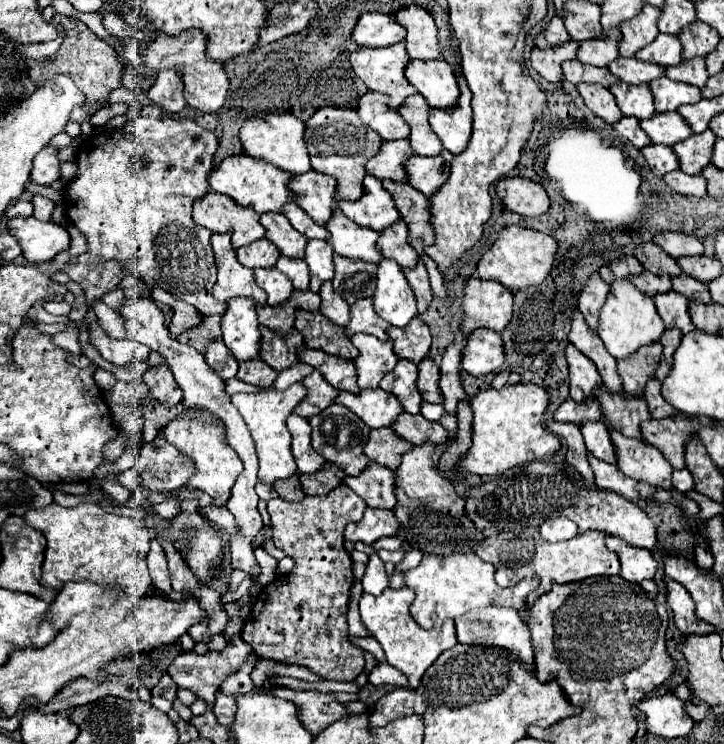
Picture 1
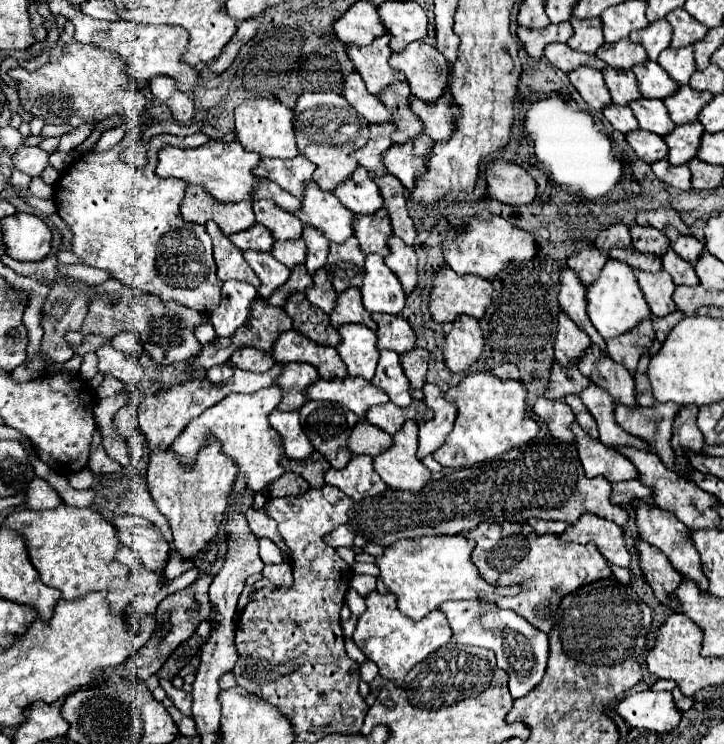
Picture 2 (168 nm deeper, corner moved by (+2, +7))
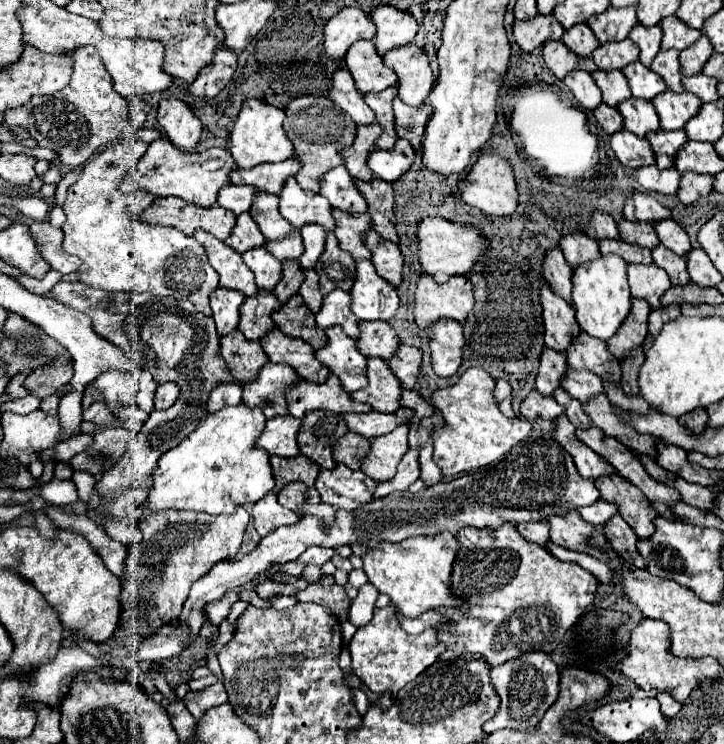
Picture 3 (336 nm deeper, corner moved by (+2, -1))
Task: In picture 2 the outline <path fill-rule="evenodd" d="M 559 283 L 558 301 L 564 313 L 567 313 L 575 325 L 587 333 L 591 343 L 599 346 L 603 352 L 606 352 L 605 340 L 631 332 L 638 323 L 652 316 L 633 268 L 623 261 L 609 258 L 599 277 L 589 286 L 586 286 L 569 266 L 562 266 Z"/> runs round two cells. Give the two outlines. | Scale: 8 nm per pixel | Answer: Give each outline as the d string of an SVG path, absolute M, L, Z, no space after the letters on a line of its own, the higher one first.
M613 258L607 260L599 277L591 285L586 286L586 311L596 332L603 336L603 340L631 332L638 323L652 316L633 268Z
M569 266L560 268L560 290L558 301L564 313L575 322L575 325L582 329L590 338L591 343L599 346L599 349L606 352L605 340L596 332L595 326L589 320L586 311L586 285L573 272Z

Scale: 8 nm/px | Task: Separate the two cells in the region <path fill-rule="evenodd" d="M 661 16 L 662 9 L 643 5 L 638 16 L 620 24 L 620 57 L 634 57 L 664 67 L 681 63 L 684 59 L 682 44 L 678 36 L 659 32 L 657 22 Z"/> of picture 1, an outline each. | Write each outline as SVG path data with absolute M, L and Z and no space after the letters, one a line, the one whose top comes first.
M643 5L638 16L619 25L622 34L619 42L620 57L633 58L635 53L649 46L660 34L657 22L662 16L662 9L656 6Z
M660 33L649 46L637 51L634 58L664 67L675 66L684 59L683 47L678 36Z

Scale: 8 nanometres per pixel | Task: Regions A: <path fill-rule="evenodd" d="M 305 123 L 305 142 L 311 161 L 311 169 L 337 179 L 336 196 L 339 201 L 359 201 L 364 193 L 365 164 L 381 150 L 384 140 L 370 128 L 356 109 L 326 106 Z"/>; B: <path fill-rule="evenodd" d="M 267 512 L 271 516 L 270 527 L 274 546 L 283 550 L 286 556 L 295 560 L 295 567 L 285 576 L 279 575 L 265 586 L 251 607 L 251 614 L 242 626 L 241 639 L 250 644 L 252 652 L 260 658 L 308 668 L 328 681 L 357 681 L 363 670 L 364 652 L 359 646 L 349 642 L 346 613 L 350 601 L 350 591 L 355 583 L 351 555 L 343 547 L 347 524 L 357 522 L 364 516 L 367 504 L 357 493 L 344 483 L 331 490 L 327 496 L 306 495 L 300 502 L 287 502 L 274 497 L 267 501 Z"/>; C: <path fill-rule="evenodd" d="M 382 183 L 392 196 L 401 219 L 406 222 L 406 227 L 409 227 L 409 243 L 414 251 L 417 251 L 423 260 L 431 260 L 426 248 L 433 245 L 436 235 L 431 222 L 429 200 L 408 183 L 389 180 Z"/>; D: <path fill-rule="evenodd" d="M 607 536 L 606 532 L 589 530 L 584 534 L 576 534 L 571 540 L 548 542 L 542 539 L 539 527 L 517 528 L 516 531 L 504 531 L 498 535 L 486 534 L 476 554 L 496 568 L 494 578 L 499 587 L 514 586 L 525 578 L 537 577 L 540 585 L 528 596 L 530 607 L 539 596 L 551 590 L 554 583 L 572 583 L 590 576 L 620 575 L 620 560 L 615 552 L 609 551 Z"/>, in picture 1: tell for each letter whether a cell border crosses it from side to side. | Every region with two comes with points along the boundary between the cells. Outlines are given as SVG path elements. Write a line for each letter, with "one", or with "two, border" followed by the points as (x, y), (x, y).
A: one
B: one
C: one
D: one

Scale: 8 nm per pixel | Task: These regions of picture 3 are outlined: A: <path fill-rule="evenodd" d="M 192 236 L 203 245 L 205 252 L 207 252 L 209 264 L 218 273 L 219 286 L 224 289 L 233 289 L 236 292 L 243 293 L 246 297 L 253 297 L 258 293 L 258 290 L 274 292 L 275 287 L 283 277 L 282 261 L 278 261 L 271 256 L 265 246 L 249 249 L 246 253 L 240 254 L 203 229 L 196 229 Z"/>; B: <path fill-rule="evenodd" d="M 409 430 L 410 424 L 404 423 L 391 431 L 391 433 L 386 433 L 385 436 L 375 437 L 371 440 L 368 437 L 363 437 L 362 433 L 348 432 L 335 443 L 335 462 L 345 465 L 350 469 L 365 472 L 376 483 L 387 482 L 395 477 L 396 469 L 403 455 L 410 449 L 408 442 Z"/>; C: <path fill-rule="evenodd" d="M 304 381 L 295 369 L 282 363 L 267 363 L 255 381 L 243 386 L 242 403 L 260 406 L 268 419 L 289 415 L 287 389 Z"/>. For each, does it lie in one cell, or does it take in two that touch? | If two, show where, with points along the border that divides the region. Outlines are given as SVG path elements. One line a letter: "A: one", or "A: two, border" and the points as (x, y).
A: two, border (241, 254), (240, 256), (244, 264), (253, 274), (253, 279), (258, 289)
B: two, border (370, 440), (371, 448), (361, 462), (360, 469)
C: one

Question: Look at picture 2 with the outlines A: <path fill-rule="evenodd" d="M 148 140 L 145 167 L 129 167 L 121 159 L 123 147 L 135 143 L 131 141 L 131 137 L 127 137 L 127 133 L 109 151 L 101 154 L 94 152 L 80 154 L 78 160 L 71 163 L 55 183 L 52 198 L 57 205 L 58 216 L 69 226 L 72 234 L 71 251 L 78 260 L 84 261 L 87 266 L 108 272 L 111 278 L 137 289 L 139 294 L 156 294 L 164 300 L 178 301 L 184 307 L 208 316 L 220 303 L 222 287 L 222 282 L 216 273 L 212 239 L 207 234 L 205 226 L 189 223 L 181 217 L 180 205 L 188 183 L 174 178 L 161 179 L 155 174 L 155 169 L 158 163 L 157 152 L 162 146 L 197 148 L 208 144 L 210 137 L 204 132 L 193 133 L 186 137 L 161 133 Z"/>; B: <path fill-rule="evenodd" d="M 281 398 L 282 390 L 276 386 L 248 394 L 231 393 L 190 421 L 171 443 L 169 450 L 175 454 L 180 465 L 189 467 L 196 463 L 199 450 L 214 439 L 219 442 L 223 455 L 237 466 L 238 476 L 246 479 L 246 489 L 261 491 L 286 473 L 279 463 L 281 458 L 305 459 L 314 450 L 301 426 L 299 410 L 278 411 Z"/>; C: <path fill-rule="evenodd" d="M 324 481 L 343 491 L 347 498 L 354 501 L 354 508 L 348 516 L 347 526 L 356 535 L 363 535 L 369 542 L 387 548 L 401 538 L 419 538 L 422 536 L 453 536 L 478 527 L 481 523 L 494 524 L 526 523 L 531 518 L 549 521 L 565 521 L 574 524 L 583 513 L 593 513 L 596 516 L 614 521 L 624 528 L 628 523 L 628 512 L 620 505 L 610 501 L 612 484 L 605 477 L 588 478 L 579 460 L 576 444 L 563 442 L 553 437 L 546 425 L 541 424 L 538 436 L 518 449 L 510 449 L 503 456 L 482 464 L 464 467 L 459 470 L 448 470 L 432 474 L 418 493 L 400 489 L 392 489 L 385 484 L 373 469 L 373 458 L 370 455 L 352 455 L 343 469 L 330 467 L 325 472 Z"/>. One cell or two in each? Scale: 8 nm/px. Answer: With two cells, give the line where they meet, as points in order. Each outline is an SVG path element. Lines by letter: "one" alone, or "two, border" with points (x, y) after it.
A: one
B: two, border (277, 409), (267, 417), (270, 426), (278, 435), (284, 456)
C: two, border (387, 485), (377, 495), (354, 502)

